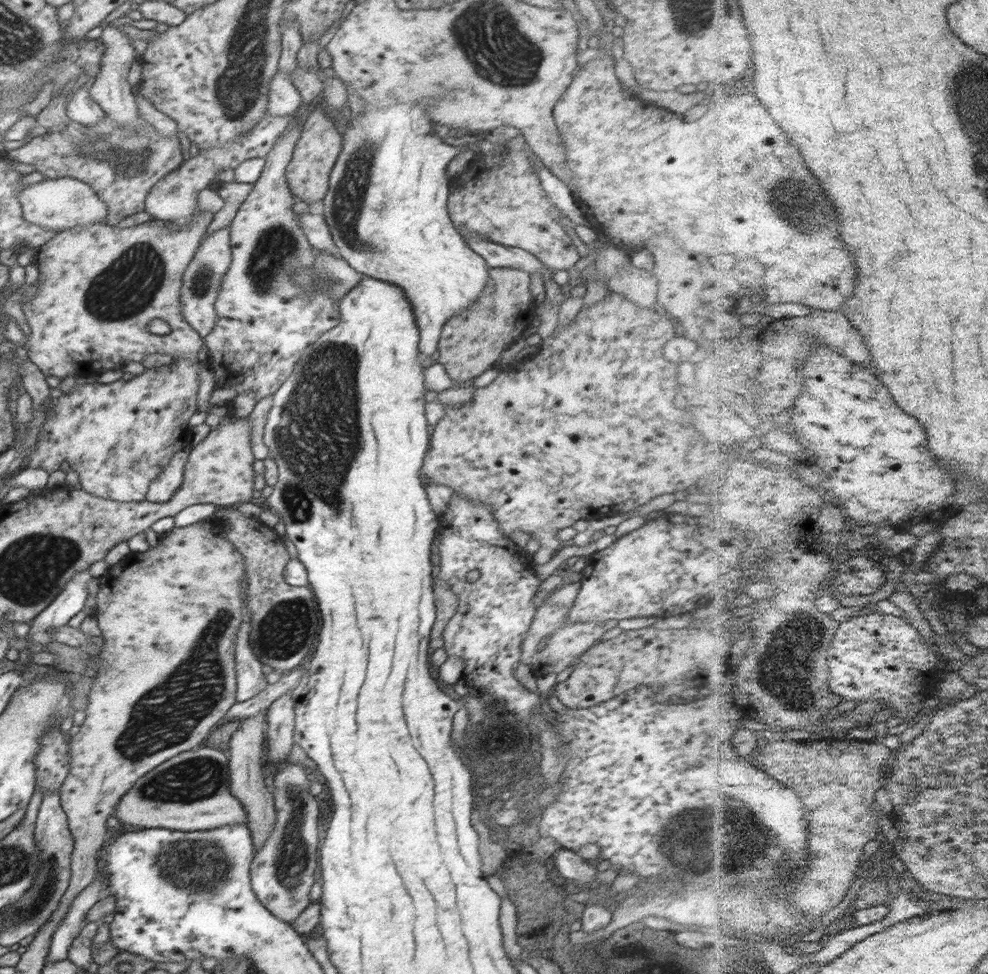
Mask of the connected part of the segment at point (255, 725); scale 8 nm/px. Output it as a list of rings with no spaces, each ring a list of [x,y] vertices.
[[[267,708],[254,718],[245,718],[241,721],[240,728],[232,735],[229,742],[229,775],[231,793],[243,804],[248,813],[248,828],[253,837],[253,848],[255,853],[260,853],[260,849],[266,845],[266,841],[274,831],[276,823],[276,810],[274,808],[274,797],[267,786],[264,785],[264,775],[262,774],[264,756],[264,744],[266,743],[267,724],[265,716]]]

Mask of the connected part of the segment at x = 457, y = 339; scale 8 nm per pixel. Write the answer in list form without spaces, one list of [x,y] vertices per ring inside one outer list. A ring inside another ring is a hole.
[[[490,268],[486,286],[479,298],[465,308],[460,314],[453,316],[444,326],[438,342],[437,351],[440,353],[439,364],[446,370],[450,379],[454,381],[451,388],[467,385],[471,380],[480,376],[500,360],[502,352],[507,350],[513,342],[525,331],[534,320],[537,309],[530,293],[530,275],[518,268]]]

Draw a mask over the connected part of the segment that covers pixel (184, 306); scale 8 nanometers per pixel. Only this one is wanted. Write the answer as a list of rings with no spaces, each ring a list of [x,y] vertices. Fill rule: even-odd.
[[[230,226],[209,233],[201,241],[201,245],[197,248],[182,277],[182,288],[179,292],[181,313],[183,319],[199,334],[202,340],[214,331],[216,321],[219,319],[215,309],[215,302],[221,289],[223,276],[232,262],[230,241]]]

